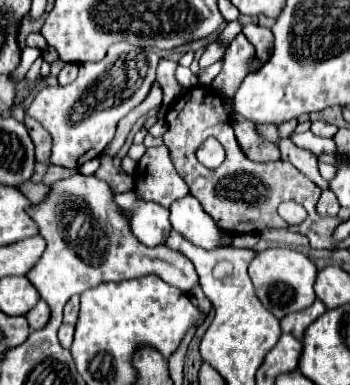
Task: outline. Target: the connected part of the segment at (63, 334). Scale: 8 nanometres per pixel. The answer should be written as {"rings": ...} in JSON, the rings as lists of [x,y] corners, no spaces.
{"rings":[[[63,323],[63,325],[59,327],[59,341],[61,341],[61,345],[63,345],[65,349],[69,349],[69,347],[71,347],[73,331],[75,331],[75,327],[73,327],[73,325],[69,325],[69,323]]]}

